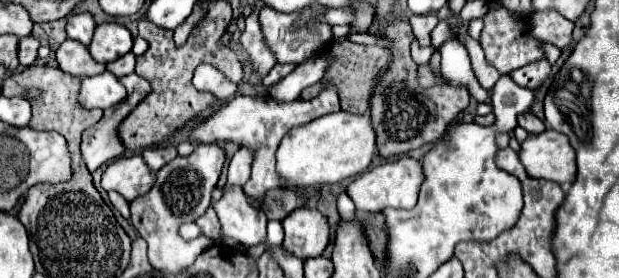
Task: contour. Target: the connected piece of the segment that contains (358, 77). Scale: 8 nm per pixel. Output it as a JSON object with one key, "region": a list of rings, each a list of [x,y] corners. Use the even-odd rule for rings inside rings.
{"region":[[[348,39],[344,41],[332,41],[326,49],[326,53],[332,53],[334,55],[334,61],[328,65],[324,77],[316,83],[316,85],[310,85],[302,91],[300,99],[308,101],[310,97],[316,97],[320,93],[320,89],[326,89],[328,85],[334,85],[334,89],[338,91],[340,95],[340,105],[342,105],[342,111],[346,113],[366,113],[368,111],[368,105],[370,105],[370,95],[372,95],[372,89],[374,89],[374,83],[378,81],[378,77],[384,73],[384,69],[388,67],[390,63],[390,51],[384,49],[384,47],[378,47],[378,45],[358,45],[358,43],[352,43]]]}

